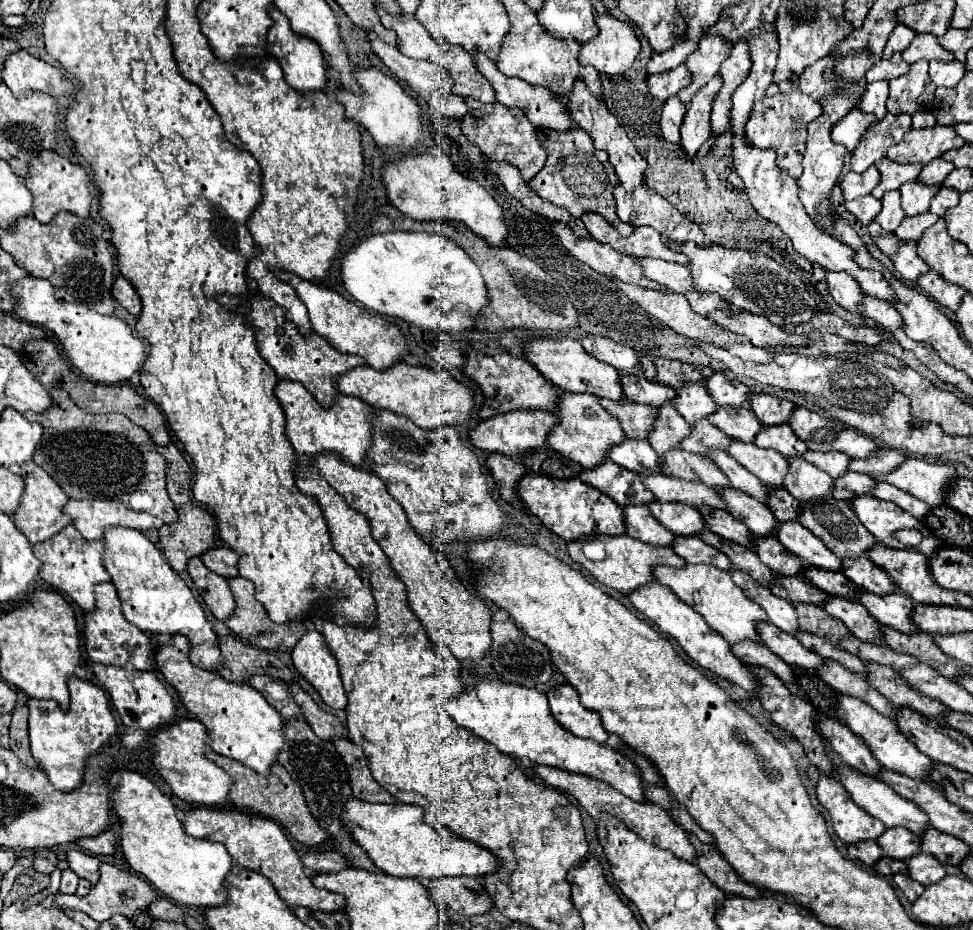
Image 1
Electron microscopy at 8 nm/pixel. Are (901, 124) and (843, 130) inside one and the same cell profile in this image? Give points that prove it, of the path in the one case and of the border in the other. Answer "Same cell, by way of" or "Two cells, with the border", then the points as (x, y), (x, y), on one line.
Two cells, with the border (852, 152), (861, 141), (861, 136), (865, 135), (867, 128), (877, 122), (878, 119)

